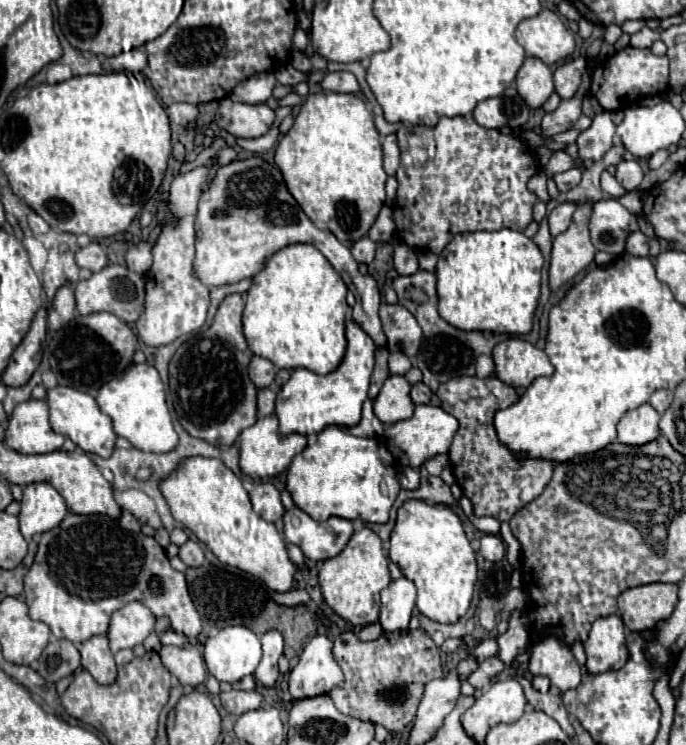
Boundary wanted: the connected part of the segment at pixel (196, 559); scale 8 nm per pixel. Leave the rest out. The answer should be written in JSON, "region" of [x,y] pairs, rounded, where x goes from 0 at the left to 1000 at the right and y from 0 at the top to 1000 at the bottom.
{"region":[[[273,725],[273,728],[261,736],[261,749],[264,749],[273,760],[293,760],[293,757],[296,757],[296,738],[290,736],[287,728]]]}

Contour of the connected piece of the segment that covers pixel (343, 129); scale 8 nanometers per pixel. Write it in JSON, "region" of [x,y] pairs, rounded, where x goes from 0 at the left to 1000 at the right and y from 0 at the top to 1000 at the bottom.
{"region":[[[488,123],[450,126],[448,134],[439,140],[424,174],[410,185],[401,201],[401,220],[413,234],[418,255],[462,306],[480,309],[497,325],[517,325],[535,317],[561,271],[564,234],[558,228],[555,183],[544,166],[544,153],[535,148],[526,132],[520,132],[517,126]]]}

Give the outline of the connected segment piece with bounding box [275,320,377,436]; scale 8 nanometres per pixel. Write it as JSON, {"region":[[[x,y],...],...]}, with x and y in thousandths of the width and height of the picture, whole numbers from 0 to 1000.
{"region":[[[506,432],[506,472],[491,497],[468,505],[448,494],[433,494],[424,499],[418,515],[407,523],[401,540],[401,556],[407,561],[407,580],[424,583],[436,580],[445,585],[465,583],[474,572],[517,572],[526,564],[526,545],[535,534],[538,507],[547,491],[550,462],[544,454],[520,435]]]}

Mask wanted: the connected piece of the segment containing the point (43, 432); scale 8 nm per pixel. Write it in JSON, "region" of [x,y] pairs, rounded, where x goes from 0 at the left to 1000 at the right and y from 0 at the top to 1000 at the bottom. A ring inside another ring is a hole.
{"region":[[[39,537],[22,545],[13,561],[7,596],[31,609],[69,609],[92,599],[95,585],[77,580],[66,537]]]}

